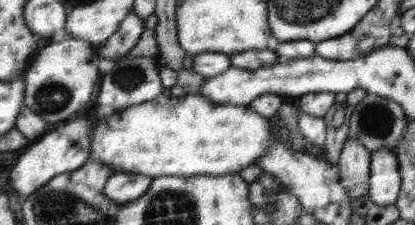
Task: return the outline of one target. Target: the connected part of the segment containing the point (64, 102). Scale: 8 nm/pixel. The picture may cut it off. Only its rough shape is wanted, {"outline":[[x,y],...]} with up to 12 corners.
{"outline":[[69,37],[24,72],[25,105],[45,123],[91,99],[99,55]]}

